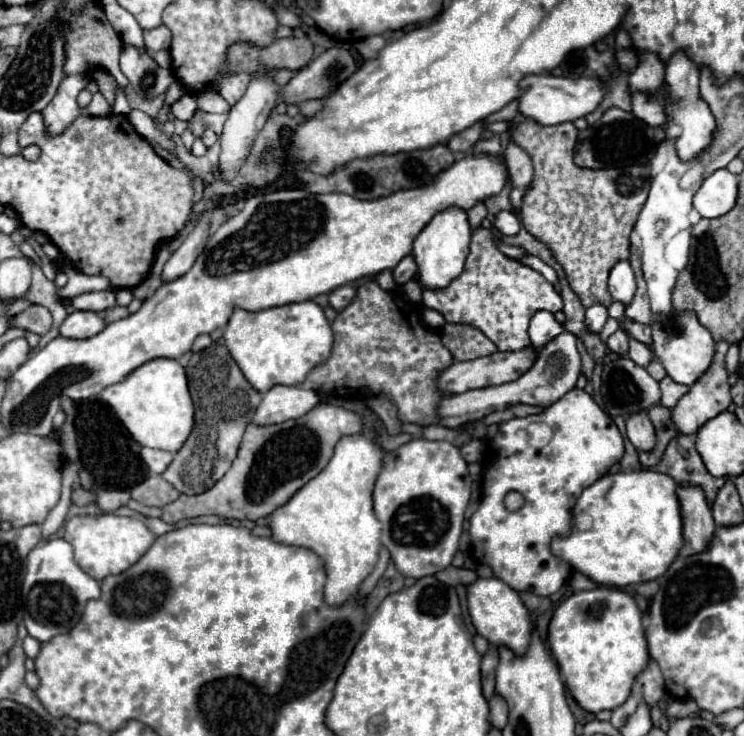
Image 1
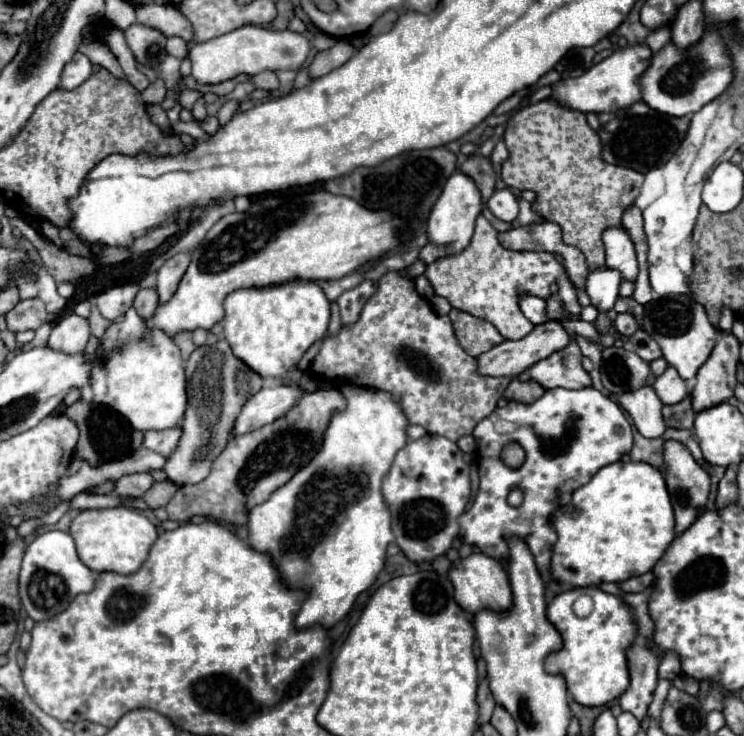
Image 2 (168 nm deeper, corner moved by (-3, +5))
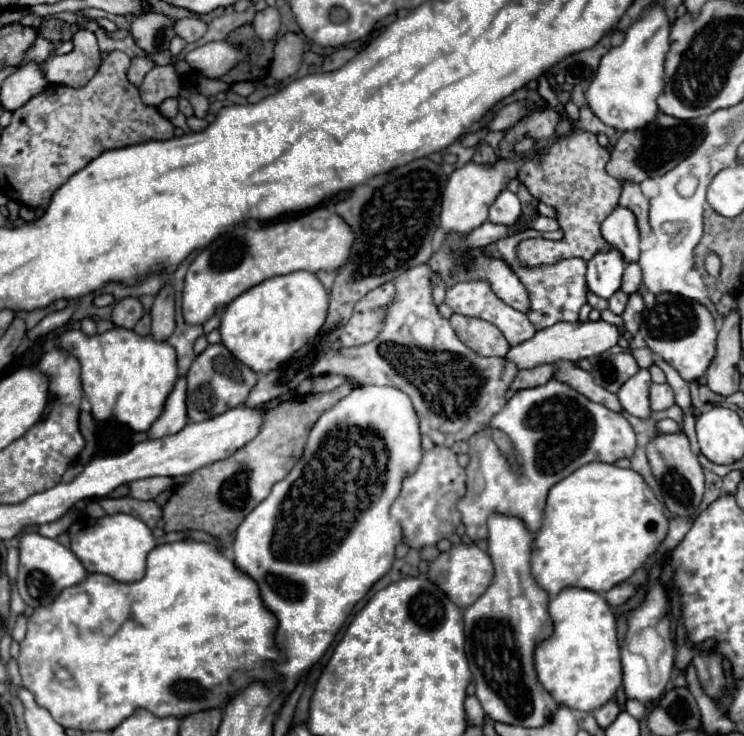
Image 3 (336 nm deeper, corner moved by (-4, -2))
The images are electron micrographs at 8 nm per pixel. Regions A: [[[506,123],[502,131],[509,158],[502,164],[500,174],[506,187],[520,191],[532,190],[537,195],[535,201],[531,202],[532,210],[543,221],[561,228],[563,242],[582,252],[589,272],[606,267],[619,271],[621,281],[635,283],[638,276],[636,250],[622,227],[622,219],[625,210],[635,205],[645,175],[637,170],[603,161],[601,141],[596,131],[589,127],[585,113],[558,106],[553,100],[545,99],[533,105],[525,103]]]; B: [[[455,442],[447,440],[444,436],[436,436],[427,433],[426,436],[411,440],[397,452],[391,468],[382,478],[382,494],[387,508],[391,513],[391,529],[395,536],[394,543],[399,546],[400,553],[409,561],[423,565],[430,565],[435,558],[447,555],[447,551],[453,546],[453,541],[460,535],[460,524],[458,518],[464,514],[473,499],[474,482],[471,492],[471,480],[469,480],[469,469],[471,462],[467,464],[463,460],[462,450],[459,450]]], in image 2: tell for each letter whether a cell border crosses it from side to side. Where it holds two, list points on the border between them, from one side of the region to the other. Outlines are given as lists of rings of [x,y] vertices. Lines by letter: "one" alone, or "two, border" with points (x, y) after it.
A: two, border (621, 227), (608, 228), (602, 234), (601, 239), (606, 266)
B: one

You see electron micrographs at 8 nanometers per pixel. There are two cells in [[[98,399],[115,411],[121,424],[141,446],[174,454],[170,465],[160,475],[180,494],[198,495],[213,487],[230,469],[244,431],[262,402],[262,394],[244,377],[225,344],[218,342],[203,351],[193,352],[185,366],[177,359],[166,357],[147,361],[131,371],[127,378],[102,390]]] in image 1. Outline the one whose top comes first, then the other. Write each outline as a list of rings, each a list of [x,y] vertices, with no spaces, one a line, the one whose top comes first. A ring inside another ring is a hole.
[[[221,342],[193,352],[185,365],[185,373],[194,406],[194,427],[183,447],[174,454],[170,465],[160,475],[180,494],[198,495],[213,487],[230,469],[244,431],[262,402],[262,394],[247,381]]]
[[[160,357],[147,361],[135,371],[131,371],[127,378],[102,390],[98,399],[103,400],[103,403],[115,411],[115,415],[131,437],[144,447],[170,451],[175,454],[183,447],[194,427],[194,406],[189,392],[185,366],[182,366],[177,359]]]

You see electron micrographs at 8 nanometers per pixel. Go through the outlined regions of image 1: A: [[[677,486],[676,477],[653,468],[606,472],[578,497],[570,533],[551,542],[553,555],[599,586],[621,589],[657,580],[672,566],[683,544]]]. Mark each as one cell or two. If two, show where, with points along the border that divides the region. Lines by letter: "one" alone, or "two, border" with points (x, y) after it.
A: one

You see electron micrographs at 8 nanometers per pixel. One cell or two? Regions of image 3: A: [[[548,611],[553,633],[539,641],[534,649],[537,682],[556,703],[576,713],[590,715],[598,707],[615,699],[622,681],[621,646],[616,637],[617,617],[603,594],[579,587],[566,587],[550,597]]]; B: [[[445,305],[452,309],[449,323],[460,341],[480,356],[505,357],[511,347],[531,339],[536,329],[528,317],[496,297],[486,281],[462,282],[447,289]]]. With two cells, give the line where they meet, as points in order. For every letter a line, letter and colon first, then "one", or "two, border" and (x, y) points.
A: one
B: two, border (453, 314), (465, 314), (491, 322), (511, 346)

